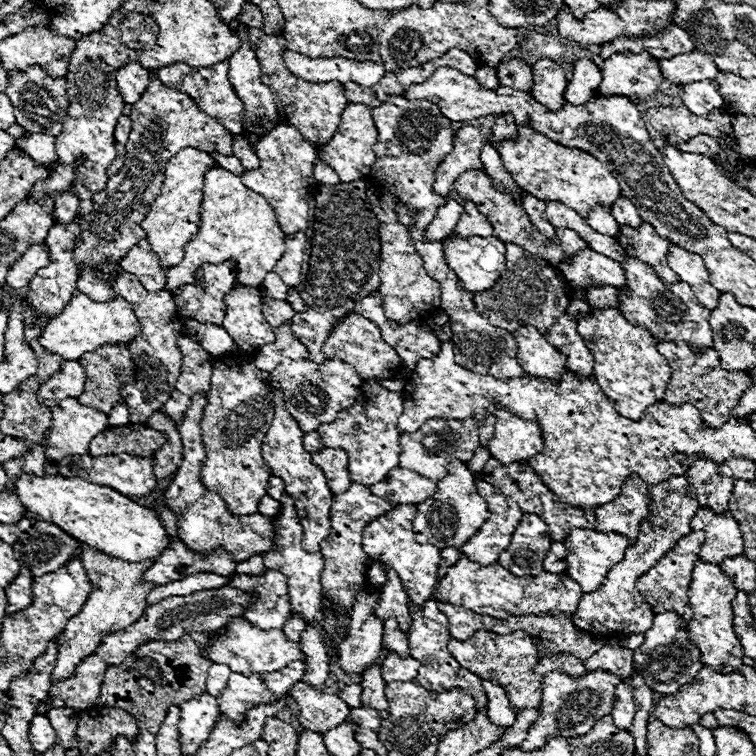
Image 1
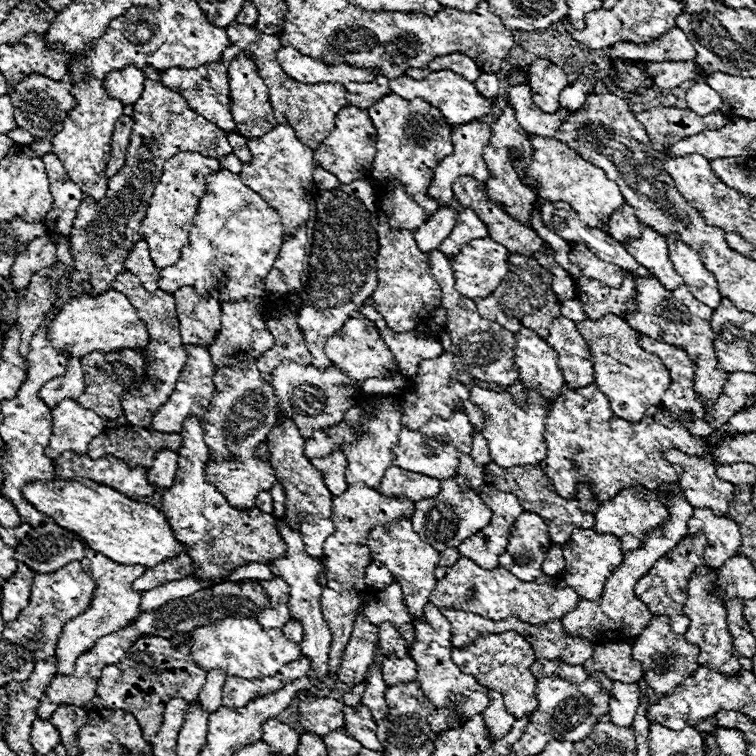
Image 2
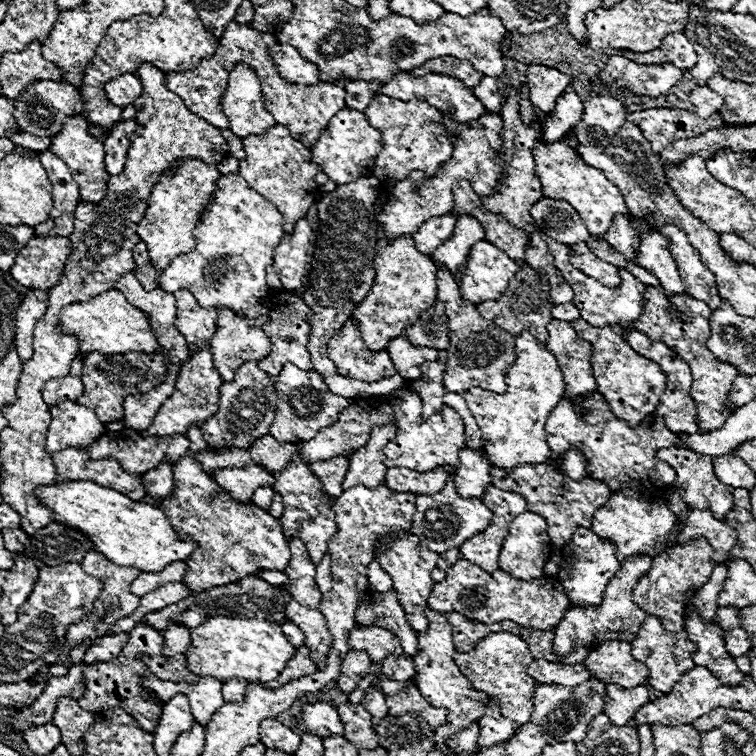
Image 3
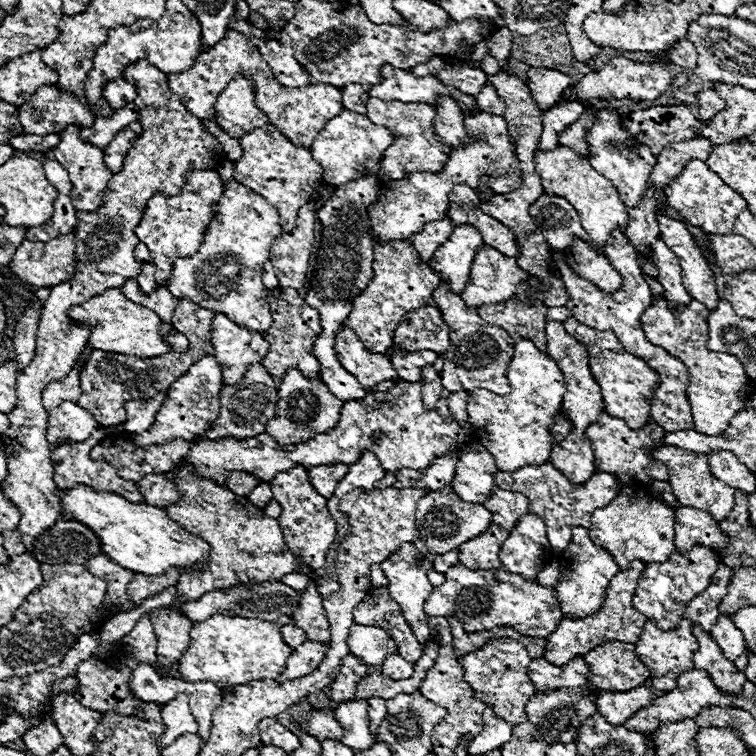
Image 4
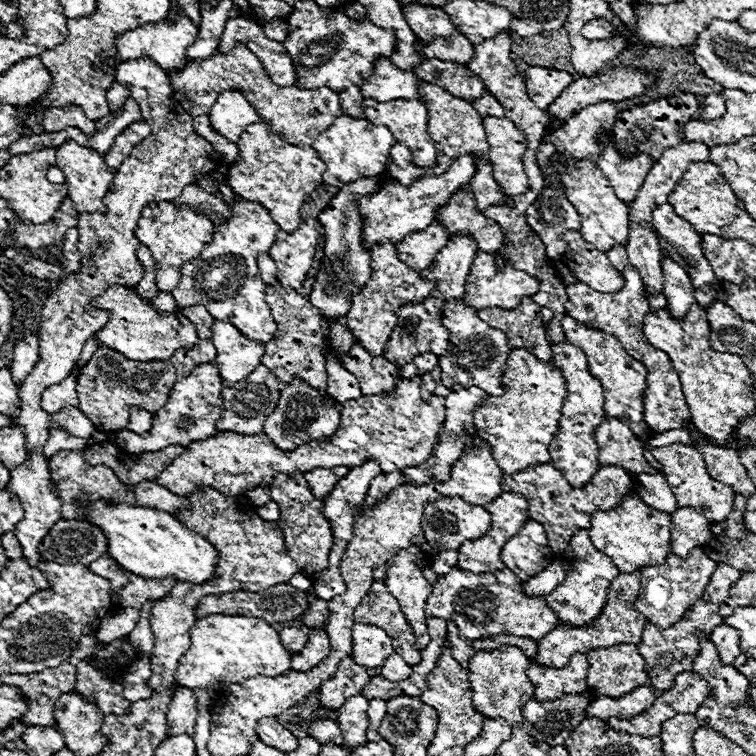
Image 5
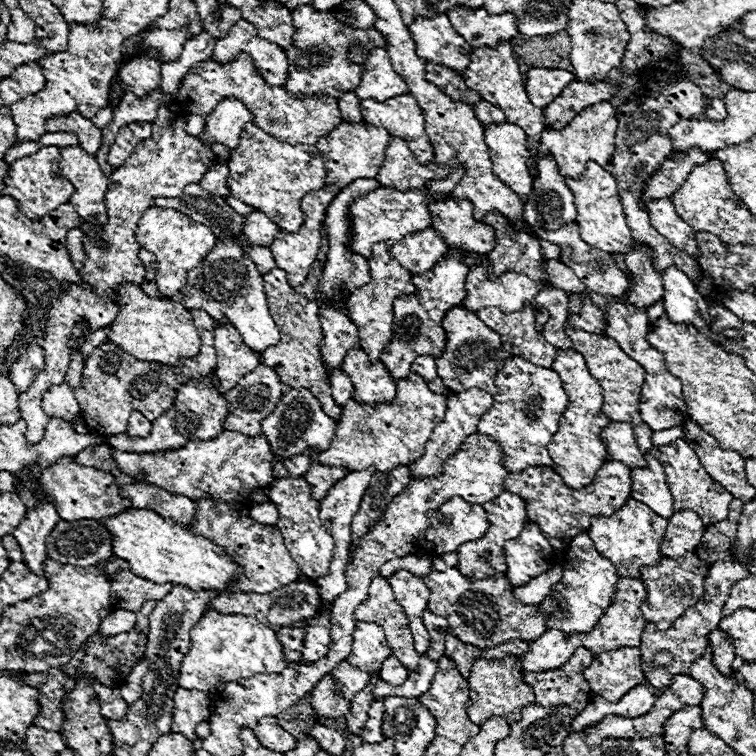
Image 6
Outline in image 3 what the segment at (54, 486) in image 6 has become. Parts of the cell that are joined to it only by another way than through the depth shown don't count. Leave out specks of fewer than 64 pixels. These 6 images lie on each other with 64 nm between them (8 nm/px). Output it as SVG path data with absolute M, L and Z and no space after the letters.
M66 448L66 450L52 454L52 462L56 466L56 482L58 484L74 482L74 480L90 480L104 488L122 492L130 500L140 500L146 496L142 476L128 474L112 458L92 460L86 450Z

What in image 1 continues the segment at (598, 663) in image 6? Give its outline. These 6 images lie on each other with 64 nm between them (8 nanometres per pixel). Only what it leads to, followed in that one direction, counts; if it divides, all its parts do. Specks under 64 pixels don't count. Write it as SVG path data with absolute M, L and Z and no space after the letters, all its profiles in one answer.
M602 646L592 658L584 660L584 666L588 672L592 670L606 670L622 680L630 678L634 672L634 660L632 660L632 650L624 646Z

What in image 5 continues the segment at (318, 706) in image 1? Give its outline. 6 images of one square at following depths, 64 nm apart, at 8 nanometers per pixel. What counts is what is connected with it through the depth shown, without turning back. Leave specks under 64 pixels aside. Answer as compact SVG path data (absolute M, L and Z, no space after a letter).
M320 718L320 720L314 720L310 724L310 730L308 734L312 738L316 738L320 744L342 744L342 732L338 728L338 724L330 718Z

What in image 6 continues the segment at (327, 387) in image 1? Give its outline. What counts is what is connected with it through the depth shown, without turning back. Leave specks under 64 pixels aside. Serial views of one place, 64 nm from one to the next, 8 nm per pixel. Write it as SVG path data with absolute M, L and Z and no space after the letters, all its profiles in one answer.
M304 388L286 390L282 394L282 400L276 406L276 410L262 422L262 434L268 438L274 454L278 454L278 456L284 454L288 458L304 452L306 448L326 450L332 442L334 432L336 432L336 420L330 418L328 414L324 414L316 396L312 396L312 392L304 390Z

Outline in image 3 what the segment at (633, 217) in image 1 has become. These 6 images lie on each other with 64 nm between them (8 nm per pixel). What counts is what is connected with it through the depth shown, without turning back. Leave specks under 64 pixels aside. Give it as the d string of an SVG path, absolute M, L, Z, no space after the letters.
M622 214L622 216L616 216L616 220L612 220L612 226L608 228L608 234L606 234L606 240L612 244L614 250L622 252L624 256L628 256L630 260L636 262L634 258L634 250L638 248L640 244L640 236L636 234L636 230L632 228L632 222L630 222L630 214Z

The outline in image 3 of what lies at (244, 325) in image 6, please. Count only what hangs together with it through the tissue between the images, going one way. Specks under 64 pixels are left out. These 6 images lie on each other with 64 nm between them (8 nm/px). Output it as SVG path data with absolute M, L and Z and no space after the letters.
M222 174L222 178L216 180L216 192L214 192L210 204L206 206L206 210L196 226L196 232L192 232L192 234L196 240L196 248L188 254L180 254L172 260L172 264L158 276L158 288L168 290L168 292L188 288L196 296L200 306L230 308L234 312L248 314L250 318L254 318L256 324L264 326L268 322L268 310L270 310L270 302L262 300L268 296L266 268L274 262L274 248L276 248L276 244L280 244L280 238L284 236L282 214L264 196L260 196L256 190L252 190L244 182L244 178L240 178L238 174Z

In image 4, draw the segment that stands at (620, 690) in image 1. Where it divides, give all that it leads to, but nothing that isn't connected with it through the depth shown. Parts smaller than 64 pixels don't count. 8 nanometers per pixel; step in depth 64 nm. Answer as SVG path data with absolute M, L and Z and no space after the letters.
M638 686L636 690L628 690L628 694L602 692L598 696L598 714L602 714L610 724L622 726L636 710L650 704L652 694L646 686Z

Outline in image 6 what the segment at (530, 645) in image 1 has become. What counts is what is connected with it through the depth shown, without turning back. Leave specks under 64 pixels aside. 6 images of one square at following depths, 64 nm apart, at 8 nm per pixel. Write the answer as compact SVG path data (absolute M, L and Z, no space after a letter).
M506 656L502 660L478 658L472 664L468 684L474 694L474 700L468 706L468 718L476 722L478 726L492 716L502 716L508 722L518 722L522 718L520 710L528 704L534 704L534 694L532 694L532 688L524 682L524 674L522 674L518 656Z

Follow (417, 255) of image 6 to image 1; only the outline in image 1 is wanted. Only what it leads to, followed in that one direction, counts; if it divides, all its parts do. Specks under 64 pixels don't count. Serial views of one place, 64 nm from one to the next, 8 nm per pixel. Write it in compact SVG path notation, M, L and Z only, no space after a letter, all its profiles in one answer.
M448 200L444 206L440 206L440 210L436 212L436 218L432 220L432 224L426 228L426 238L430 242L442 242L446 236L450 236L460 220L464 212L464 206L458 204L456 200Z

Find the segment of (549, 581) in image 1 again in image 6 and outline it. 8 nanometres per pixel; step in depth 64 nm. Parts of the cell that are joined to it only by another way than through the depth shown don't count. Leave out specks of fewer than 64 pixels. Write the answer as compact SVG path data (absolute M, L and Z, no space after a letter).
M448 568L446 572L432 572L424 582L430 588L428 610L432 614L440 614L448 620L452 634L460 638L460 642L468 642L472 646L490 648L506 640L526 640L532 642L540 638L546 628L546 616L534 604L524 604L512 594L512 584L506 574L498 574L496 578L478 580L460 574L456 568Z

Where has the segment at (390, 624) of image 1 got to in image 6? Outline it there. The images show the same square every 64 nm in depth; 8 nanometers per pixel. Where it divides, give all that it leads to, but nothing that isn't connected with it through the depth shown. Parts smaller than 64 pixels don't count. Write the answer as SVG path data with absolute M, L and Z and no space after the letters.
M356 622L354 630L354 644L352 644L352 654L348 656L350 664L364 670L380 670L384 658L392 654L384 630L378 624L368 624L368 622Z

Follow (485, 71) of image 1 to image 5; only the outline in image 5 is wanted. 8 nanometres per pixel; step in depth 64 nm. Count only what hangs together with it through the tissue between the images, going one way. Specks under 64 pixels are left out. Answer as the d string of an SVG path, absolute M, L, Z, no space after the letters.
M484 92L482 94L482 98L476 98L474 102L472 102L472 108L484 118L484 116L504 116L504 106L496 100L496 98L492 98L488 92Z

